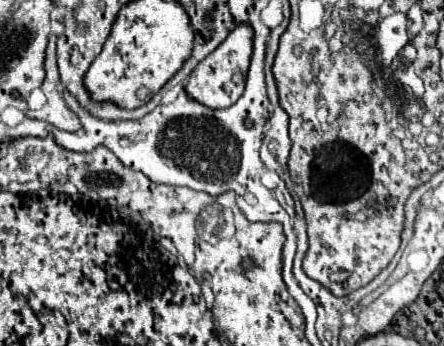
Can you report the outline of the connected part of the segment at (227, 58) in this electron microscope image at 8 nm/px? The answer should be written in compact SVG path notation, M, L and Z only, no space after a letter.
M240 23L200 65L192 71L186 91L192 99L200 101L202 105L210 109L224 109L230 107L238 101L238 97L244 93L246 85L246 73L252 57L252 39L254 39L254 29L250 23Z

